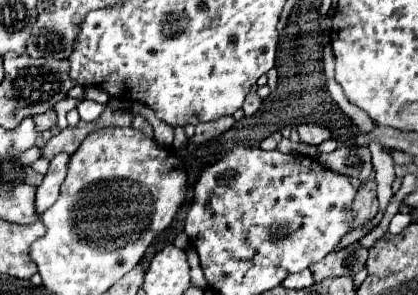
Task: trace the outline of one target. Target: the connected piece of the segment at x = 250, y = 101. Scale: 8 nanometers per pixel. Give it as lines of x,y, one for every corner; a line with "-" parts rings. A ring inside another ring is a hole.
252,91
252,93
248,93
248,97
246,97
242,109
244,109
246,115
254,115
254,113
260,109
260,105
262,105
262,99

